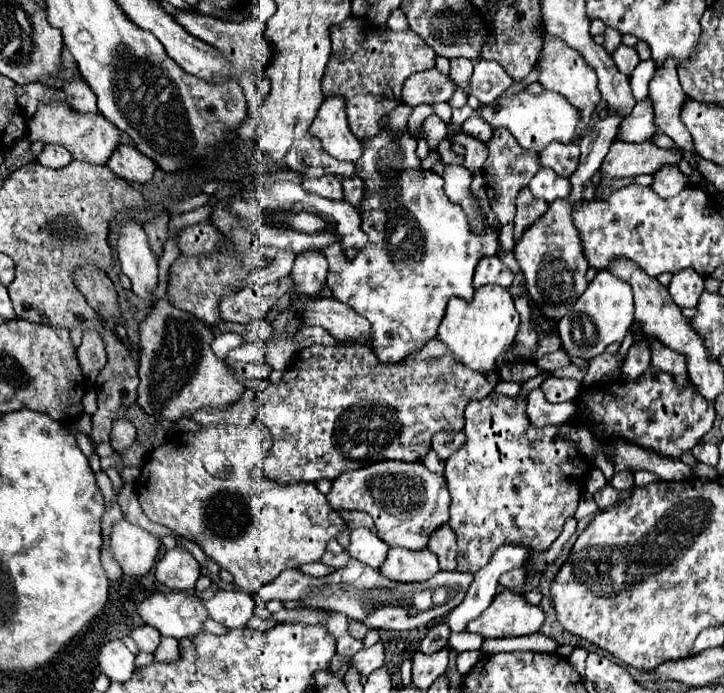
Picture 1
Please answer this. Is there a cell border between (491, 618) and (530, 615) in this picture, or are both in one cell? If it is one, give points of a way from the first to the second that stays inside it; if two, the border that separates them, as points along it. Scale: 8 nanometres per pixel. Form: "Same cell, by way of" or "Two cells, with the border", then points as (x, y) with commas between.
Same cell, by way of (519, 612)

